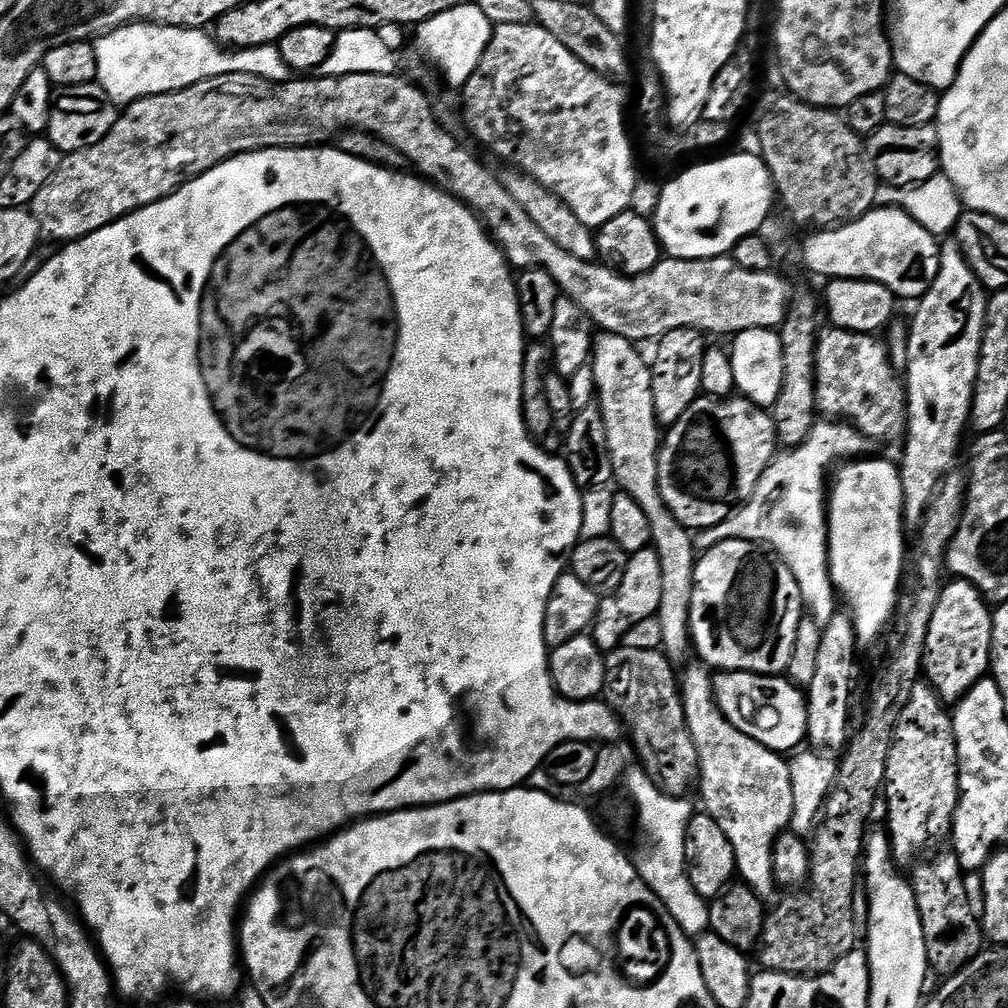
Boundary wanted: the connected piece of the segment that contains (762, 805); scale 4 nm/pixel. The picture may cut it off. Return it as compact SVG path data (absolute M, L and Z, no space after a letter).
M695 663L683 669L680 694L700 758L698 789L704 799L703 811L730 838L739 879L761 898L768 898L778 888L772 851L777 838L791 825L794 814L790 764L781 753L754 742L754 738L742 734L724 717L712 689L713 673L703 663Z

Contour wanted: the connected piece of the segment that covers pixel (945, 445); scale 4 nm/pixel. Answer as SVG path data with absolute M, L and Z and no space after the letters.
M954 242L945 243L940 249L938 278L925 296L915 305L916 317L908 328L908 362L906 365L906 395L908 397L908 426L902 437L904 457L898 460L904 495L904 523L919 526L926 510L940 489L940 483L957 467L956 455L960 452L960 439L964 436L972 415L974 386L978 378L978 362L984 337L984 323L988 309L989 293L972 267L964 261L962 250Z

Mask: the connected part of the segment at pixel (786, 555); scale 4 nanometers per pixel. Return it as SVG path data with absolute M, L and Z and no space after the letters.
M828 418L816 423L810 434L796 448L781 451L762 474L754 494L745 504L741 504L730 518L718 526L702 528L695 533L694 543L697 553L703 554L727 540L753 540L755 544L771 550L784 561L784 565L794 574L798 590L802 594L807 615L823 630L838 615L838 593L832 586L832 575L828 569L828 510L826 507L826 485L830 480L830 469L841 462L863 457L874 448L874 441L863 436L857 428L836 418Z

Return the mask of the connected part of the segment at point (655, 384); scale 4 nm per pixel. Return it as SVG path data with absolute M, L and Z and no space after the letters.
M696 328L670 330L661 336L655 345L656 357L651 357L652 389L654 390L654 410L656 421L662 426L670 426L690 410L694 401L702 395L702 362L706 347L705 333Z

